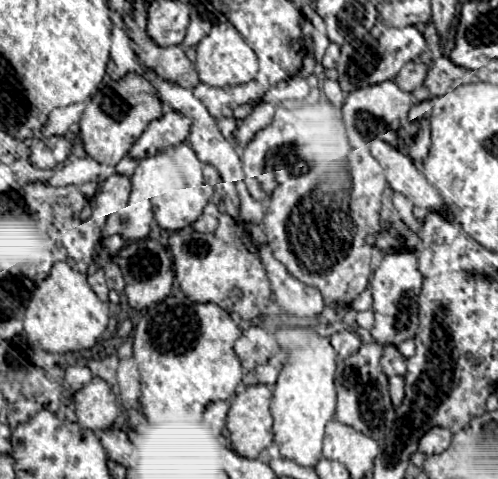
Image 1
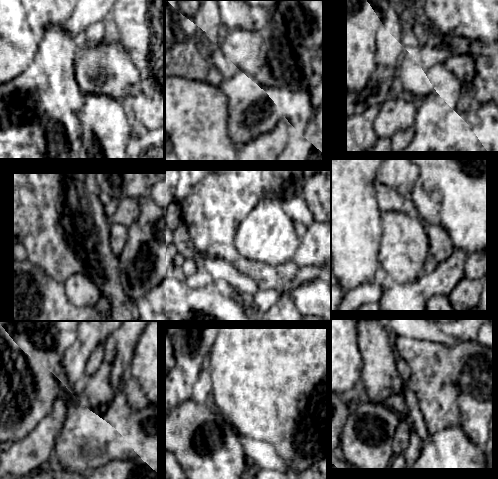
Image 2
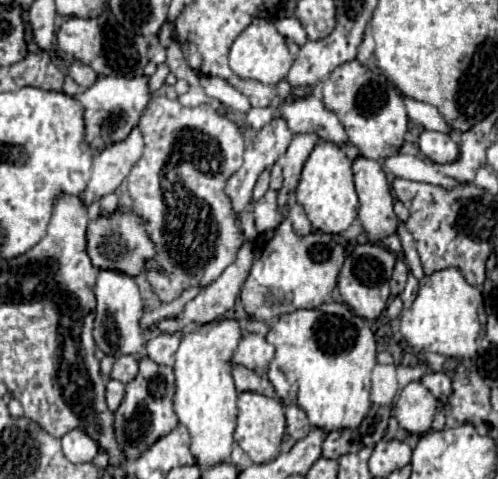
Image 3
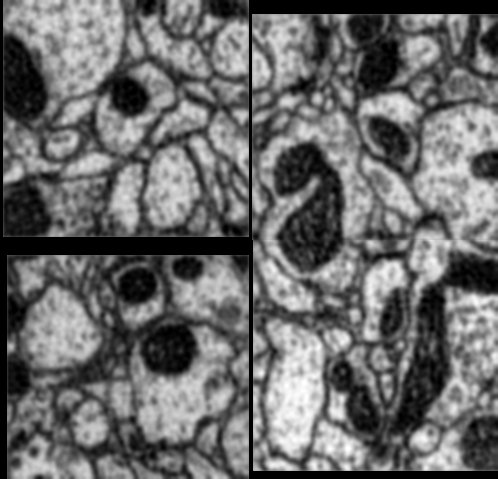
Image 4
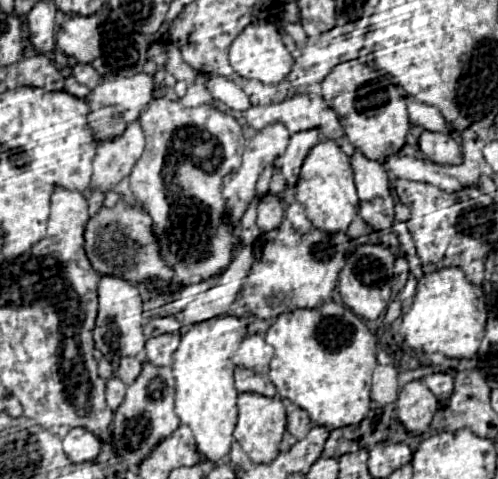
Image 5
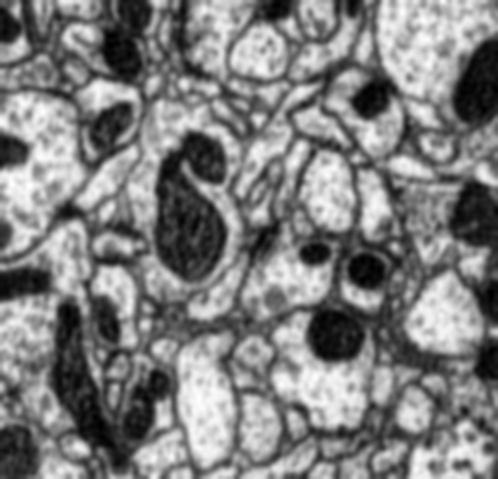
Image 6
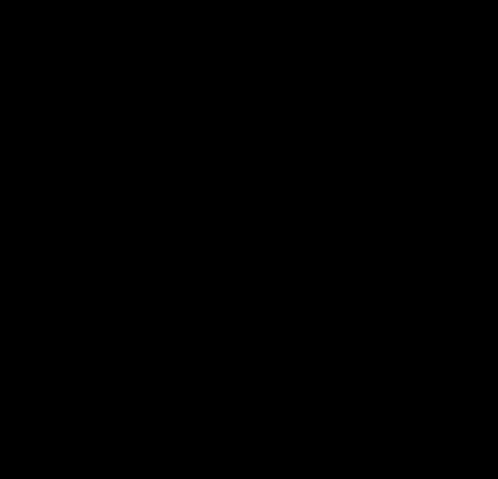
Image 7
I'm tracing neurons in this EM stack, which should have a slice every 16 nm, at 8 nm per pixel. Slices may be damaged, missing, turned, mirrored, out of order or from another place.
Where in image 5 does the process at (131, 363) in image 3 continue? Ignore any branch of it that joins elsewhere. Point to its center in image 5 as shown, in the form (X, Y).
(127, 370)

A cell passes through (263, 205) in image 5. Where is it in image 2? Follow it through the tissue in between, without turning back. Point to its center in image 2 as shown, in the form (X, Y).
(96, 388)

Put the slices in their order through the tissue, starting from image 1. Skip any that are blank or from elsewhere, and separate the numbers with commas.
1, 6, 4, 2, 3, 5

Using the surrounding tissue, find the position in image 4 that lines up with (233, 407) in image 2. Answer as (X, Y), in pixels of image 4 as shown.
(103, 65)

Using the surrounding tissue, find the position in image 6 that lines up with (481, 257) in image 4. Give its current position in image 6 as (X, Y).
(19, 266)

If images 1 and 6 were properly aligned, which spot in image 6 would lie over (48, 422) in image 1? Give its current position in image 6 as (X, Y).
(461, 428)

